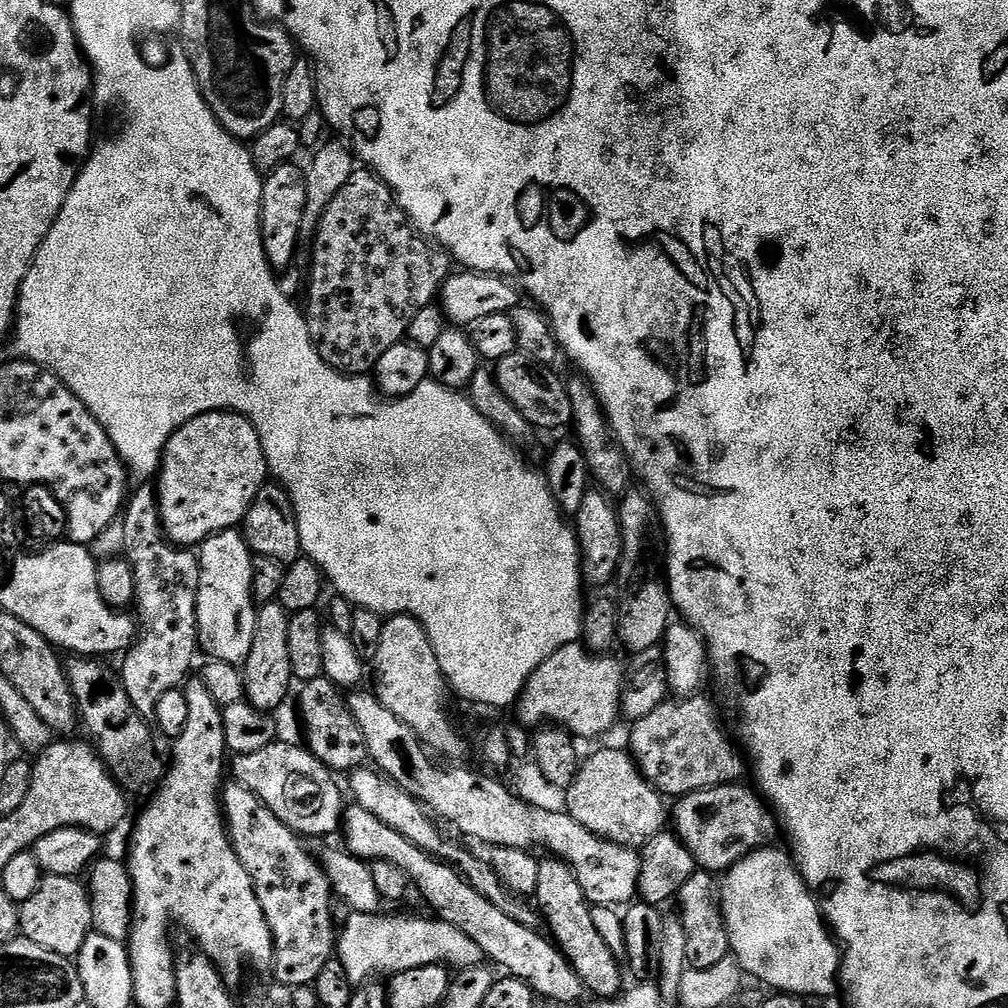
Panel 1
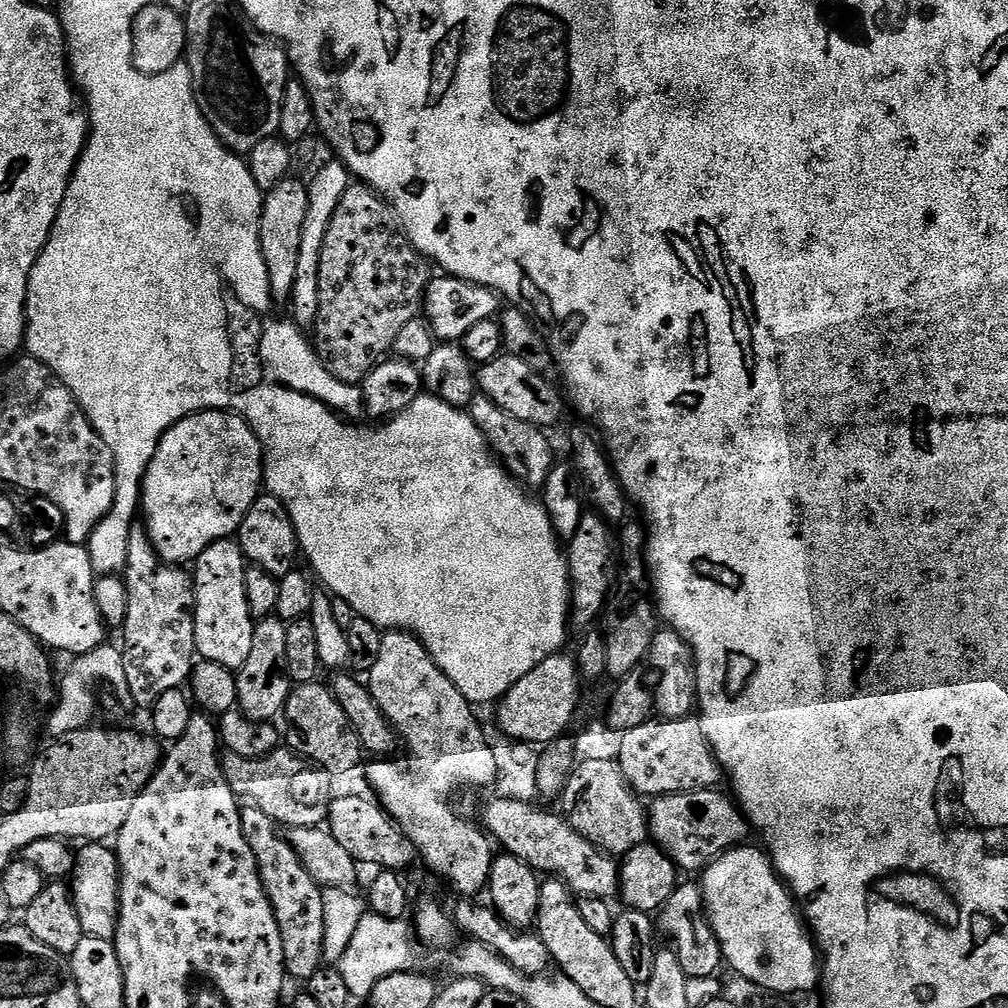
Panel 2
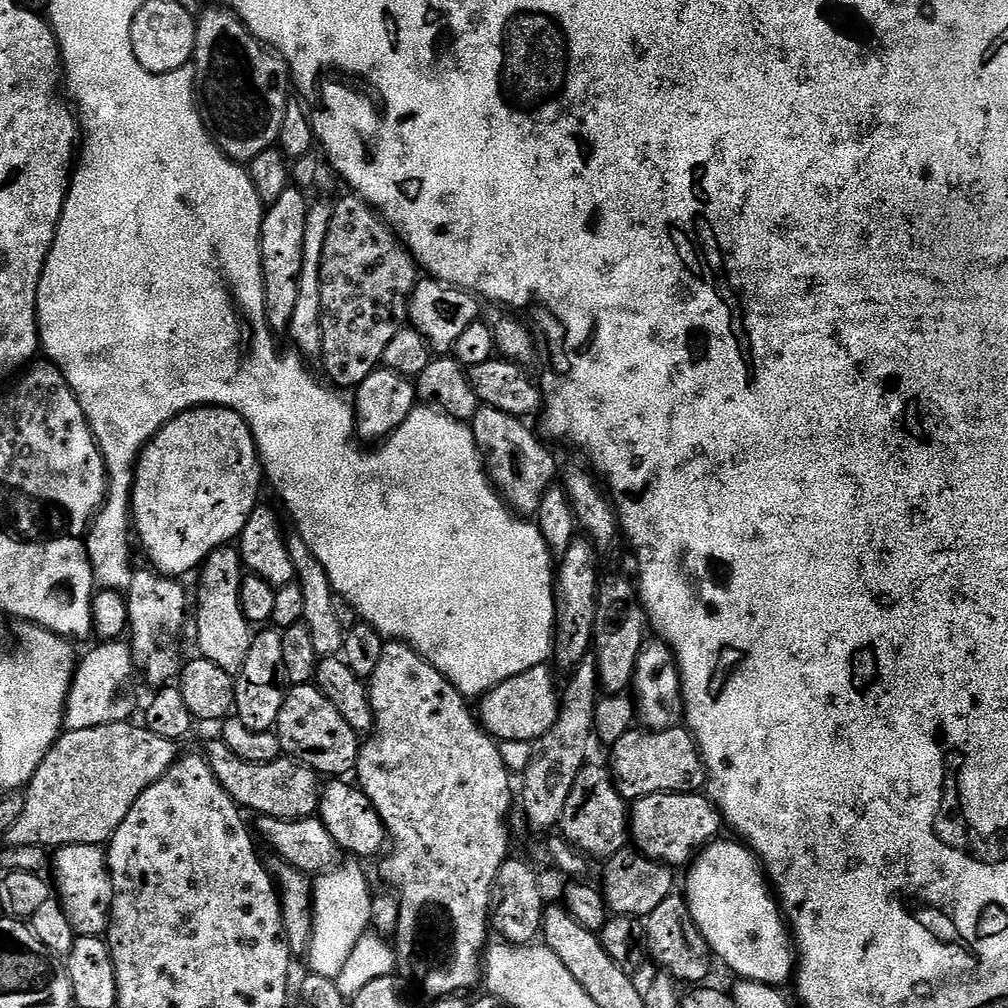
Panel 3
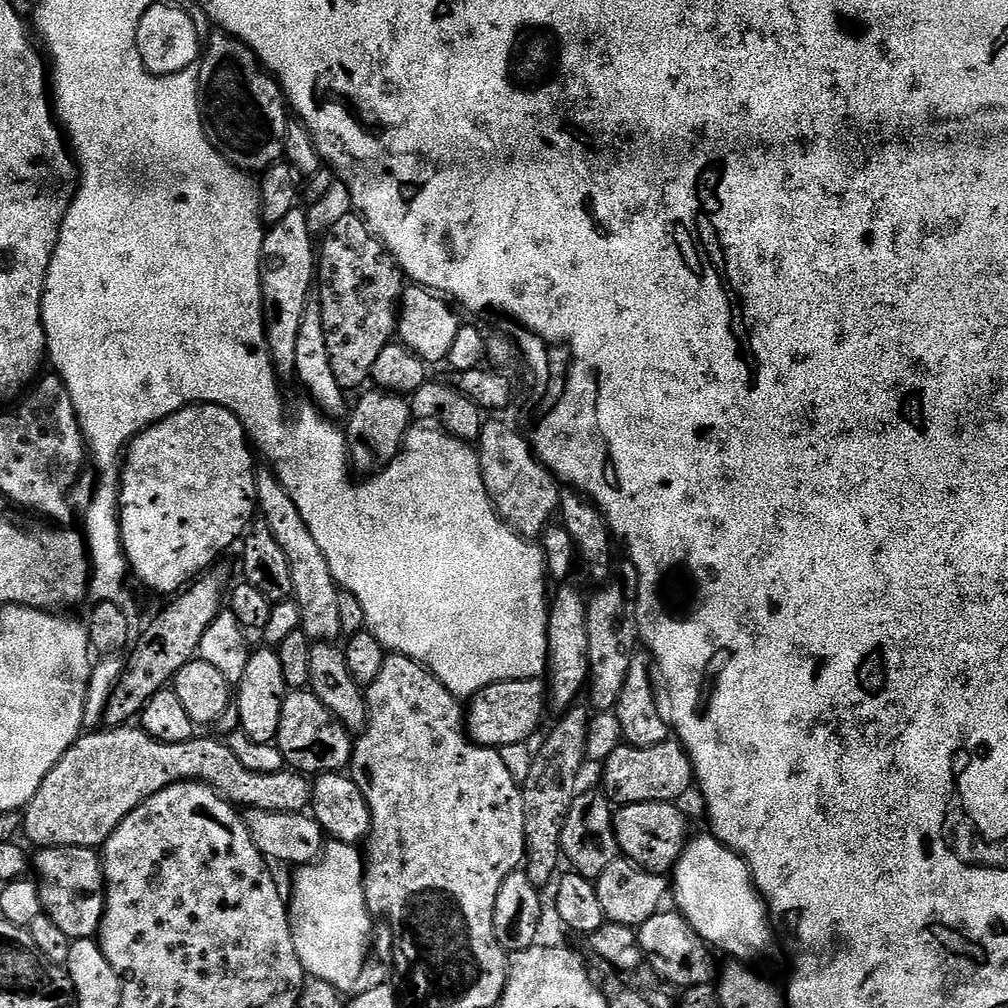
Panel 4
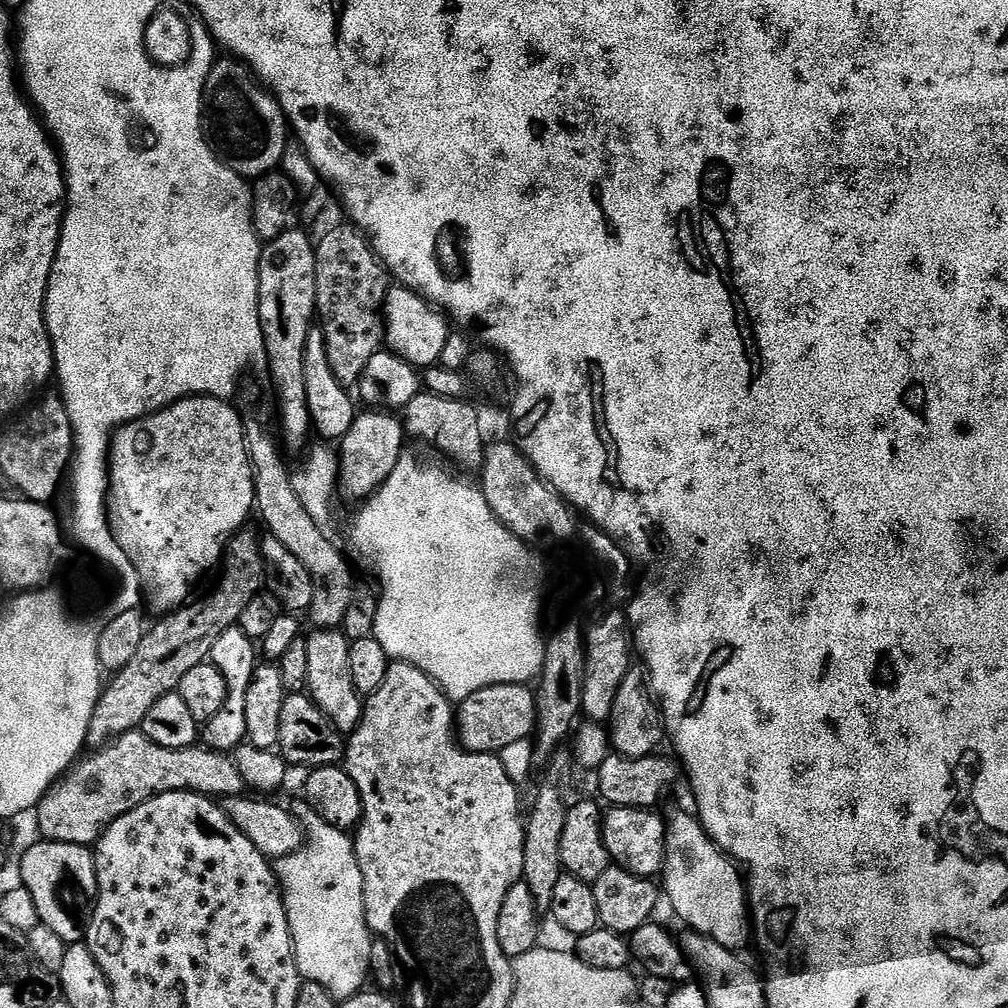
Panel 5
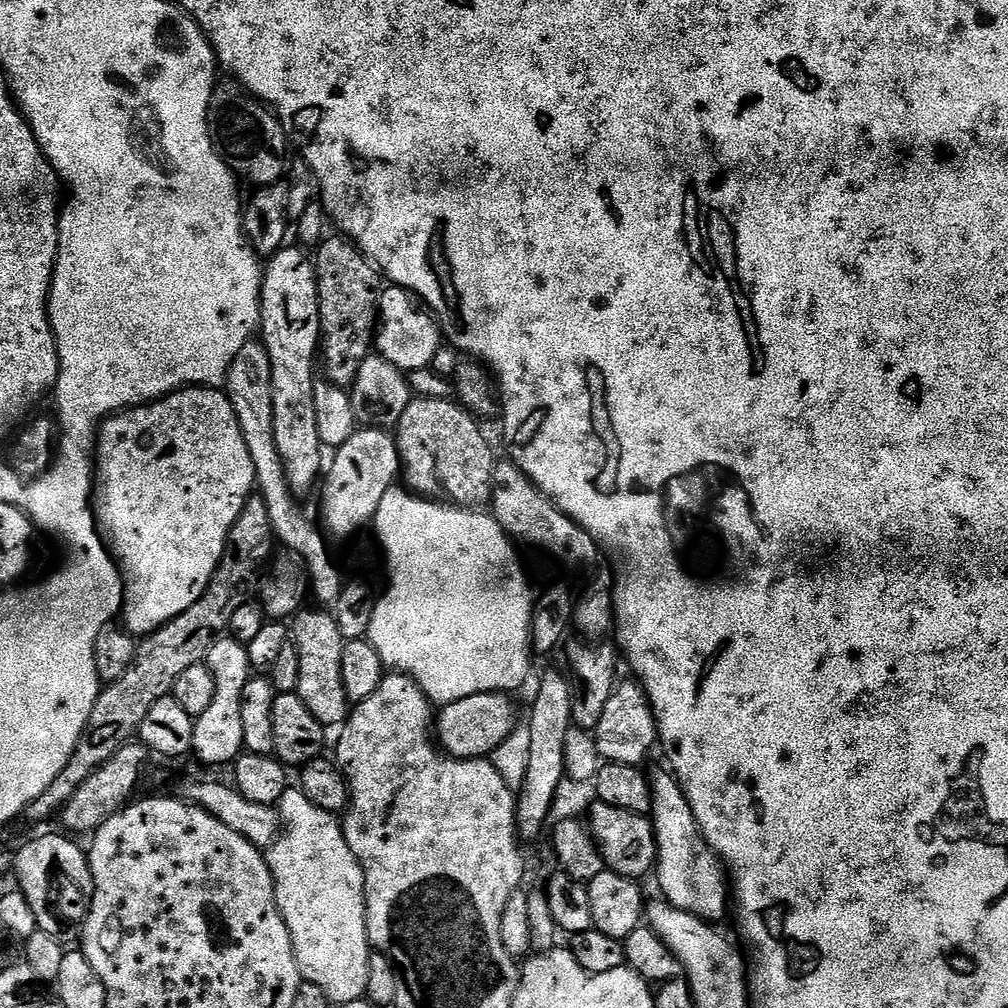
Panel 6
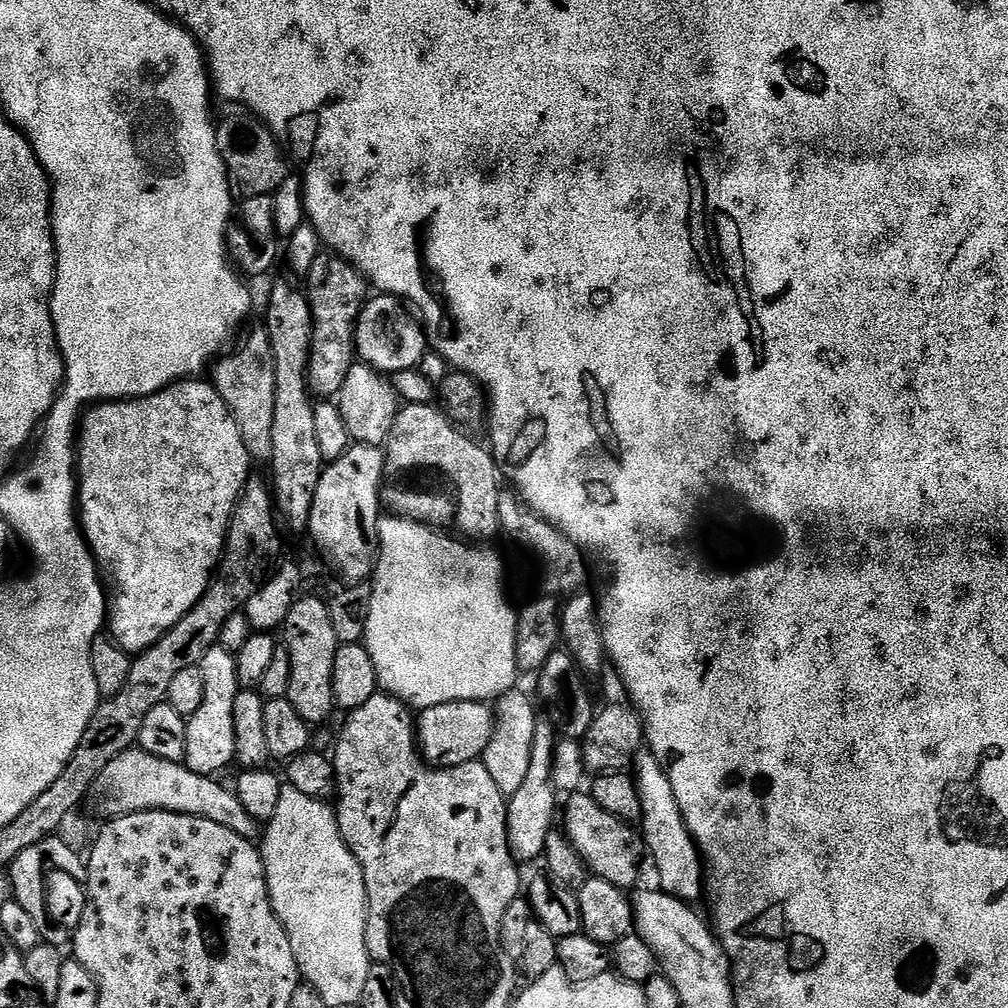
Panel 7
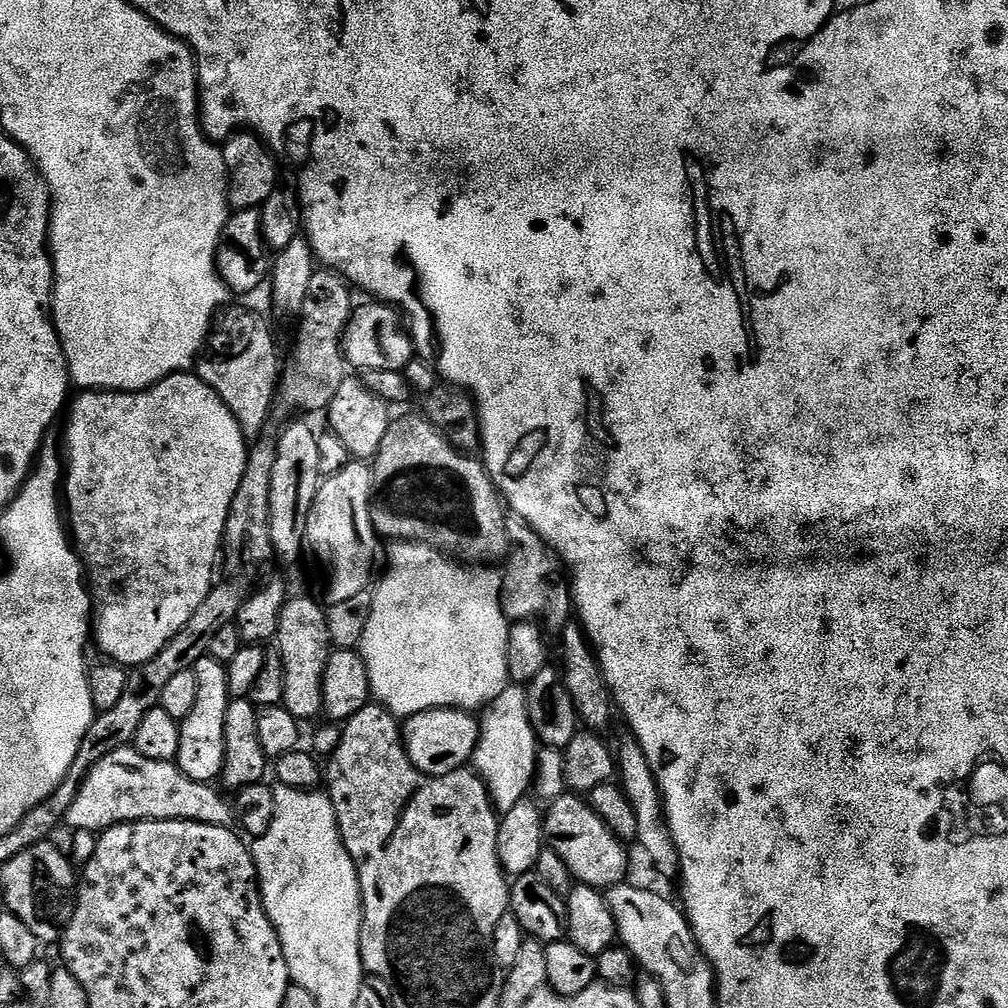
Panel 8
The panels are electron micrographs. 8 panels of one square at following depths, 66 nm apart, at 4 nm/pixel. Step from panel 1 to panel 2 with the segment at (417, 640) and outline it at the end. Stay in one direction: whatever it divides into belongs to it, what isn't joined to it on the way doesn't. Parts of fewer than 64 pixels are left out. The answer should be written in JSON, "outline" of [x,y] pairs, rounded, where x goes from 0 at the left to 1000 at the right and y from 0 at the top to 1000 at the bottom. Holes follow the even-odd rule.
{"outline":[[[396,625],[386,626],[379,633],[379,645],[375,649],[375,657],[371,657],[371,661],[363,669],[363,678],[367,688],[371,692],[371,696],[381,706],[381,711],[387,715],[390,722],[393,724],[394,731],[397,731],[405,737],[405,746],[409,751],[406,754],[393,754],[394,752],[373,752],[368,756],[369,759],[365,762],[365,774],[369,777],[368,785],[371,787],[372,793],[376,794],[381,800],[381,805],[389,811],[390,813],[396,817],[397,822],[405,828],[405,834],[413,840],[416,852],[422,853],[425,856],[425,861],[429,865],[434,865],[437,869],[441,869],[450,880],[456,884],[456,887],[472,887],[468,885],[481,884],[484,868],[488,862],[488,854],[490,852],[489,834],[486,832],[483,824],[475,816],[467,817],[464,813],[459,813],[458,811],[452,807],[452,802],[448,798],[444,798],[448,794],[448,789],[451,788],[455,782],[480,782],[491,779],[492,772],[495,768],[494,757],[491,755],[491,744],[482,738],[480,735],[479,724],[466,706],[466,698],[460,689],[454,685],[454,681],[450,681],[450,677],[446,677],[446,673],[442,673],[442,669],[431,657],[431,653],[423,645],[423,641],[418,635],[410,631],[407,627],[398,627]]]}

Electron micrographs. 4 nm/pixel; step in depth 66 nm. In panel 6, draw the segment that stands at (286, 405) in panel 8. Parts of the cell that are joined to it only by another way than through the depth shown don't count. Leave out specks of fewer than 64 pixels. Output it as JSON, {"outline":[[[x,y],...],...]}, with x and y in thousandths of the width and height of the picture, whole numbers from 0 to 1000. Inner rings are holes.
{"outline":[[[337,232],[321,236],[313,247],[312,261],[317,305],[319,369],[324,380],[345,387],[355,375],[355,363],[370,348],[377,312],[378,271],[372,262]]]}

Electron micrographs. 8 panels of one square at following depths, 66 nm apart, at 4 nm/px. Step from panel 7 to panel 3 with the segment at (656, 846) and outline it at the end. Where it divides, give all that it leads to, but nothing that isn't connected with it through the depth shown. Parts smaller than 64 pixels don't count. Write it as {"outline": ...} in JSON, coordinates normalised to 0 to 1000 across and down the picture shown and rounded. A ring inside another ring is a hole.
{"outline":[[[729,832],[707,835],[688,852],[681,892],[706,947],[736,972],[770,979],[785,973],[792,948],[773,894],[767,889],[757,857],[749,845]]]}

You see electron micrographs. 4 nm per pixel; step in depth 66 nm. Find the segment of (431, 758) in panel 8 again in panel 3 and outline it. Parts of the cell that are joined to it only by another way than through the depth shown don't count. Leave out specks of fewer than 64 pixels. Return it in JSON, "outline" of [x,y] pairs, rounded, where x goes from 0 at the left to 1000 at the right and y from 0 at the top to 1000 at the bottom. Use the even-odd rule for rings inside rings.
{"outline":[[[535,659],[510,673],[502,673],[502,677],[498,677],[480,688],[476,706],[474,702],[474,713],[480,725],[489,734],[493,736],[502,734],[506,736],[531,736],[534,732],[538,732],[538,728],[542,728],[542,724],[546,724],[546,720],[550,720],[556,707],[557,688],[554,686],[554,679],[552,683],[552,675],[548,672],[547,666],[549,667],[549,664],[544,659]]]}

